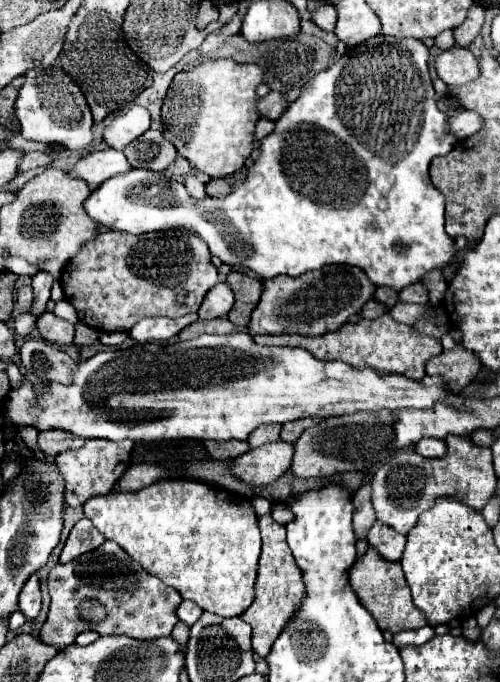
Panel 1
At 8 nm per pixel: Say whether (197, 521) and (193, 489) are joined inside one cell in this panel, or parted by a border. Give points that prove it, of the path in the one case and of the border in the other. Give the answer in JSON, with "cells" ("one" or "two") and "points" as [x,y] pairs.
{"cells":"one","points":[[189,522]]}

